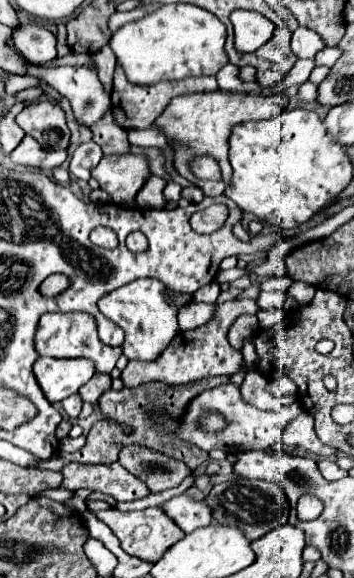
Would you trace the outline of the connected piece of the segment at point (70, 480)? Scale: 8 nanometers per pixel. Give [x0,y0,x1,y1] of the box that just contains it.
[60,463,150,501]

